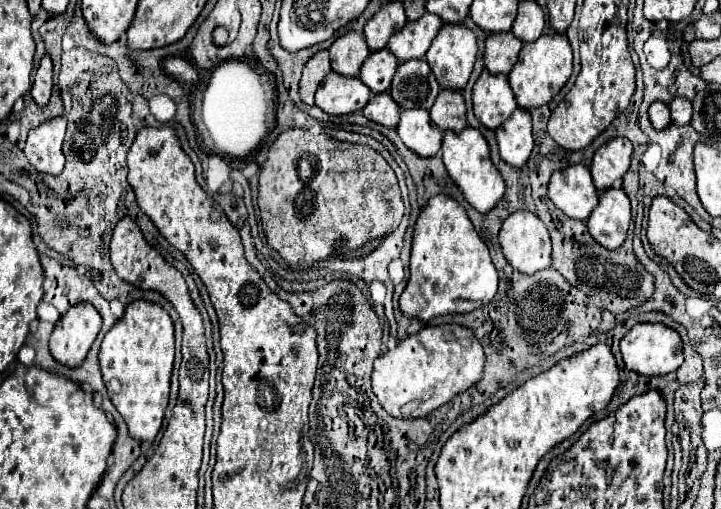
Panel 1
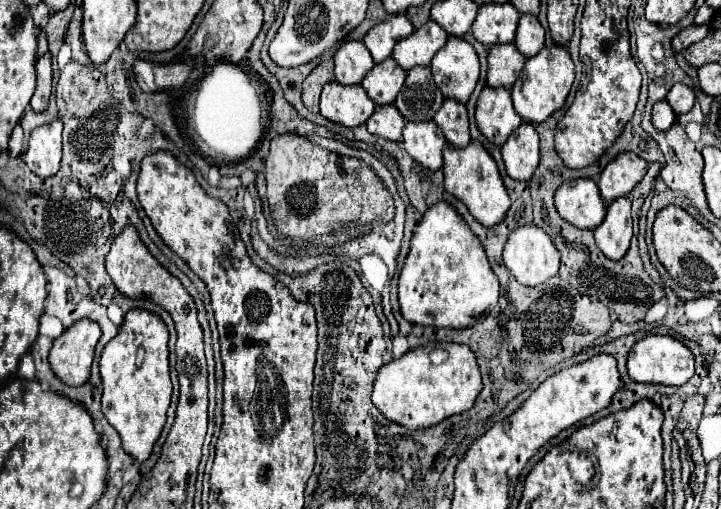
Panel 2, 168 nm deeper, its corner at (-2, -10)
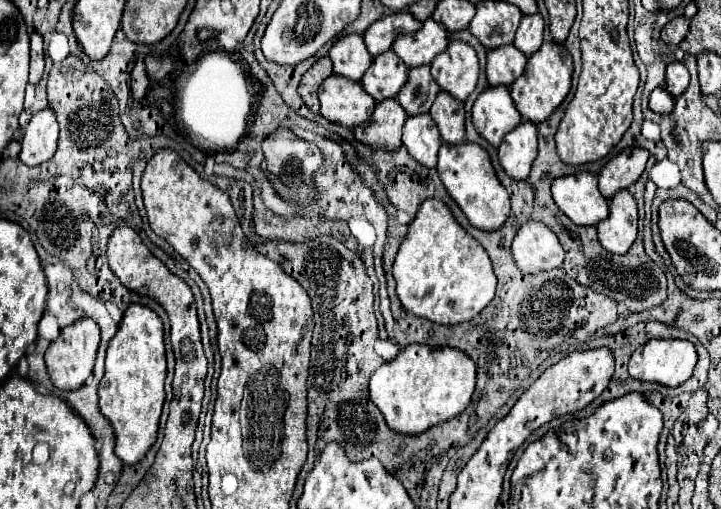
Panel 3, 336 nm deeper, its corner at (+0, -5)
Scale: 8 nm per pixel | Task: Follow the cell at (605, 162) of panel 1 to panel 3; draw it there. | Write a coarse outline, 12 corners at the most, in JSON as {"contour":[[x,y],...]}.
{"contour":[[630,147],[612,157],[598,175],[602,197],[628,189],[650,153]]}

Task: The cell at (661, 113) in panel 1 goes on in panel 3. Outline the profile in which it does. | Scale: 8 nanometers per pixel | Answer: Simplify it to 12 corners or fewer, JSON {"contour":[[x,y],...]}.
{"contour":[[654,89],[650,109],[660,115],[674,109],[674,99],[668,91]]}

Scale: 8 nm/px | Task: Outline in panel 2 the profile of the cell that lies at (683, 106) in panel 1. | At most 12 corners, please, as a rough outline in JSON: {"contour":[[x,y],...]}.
{"contour":[[674,84],[666,100],[680,114],[694,106],[694,90]]}

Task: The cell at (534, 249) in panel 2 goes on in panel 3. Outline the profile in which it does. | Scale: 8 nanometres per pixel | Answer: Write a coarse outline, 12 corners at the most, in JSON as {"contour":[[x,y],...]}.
{"contour":[[528,221],[512,241],[522,273],[558,269],[564,249],[552,229]]}

